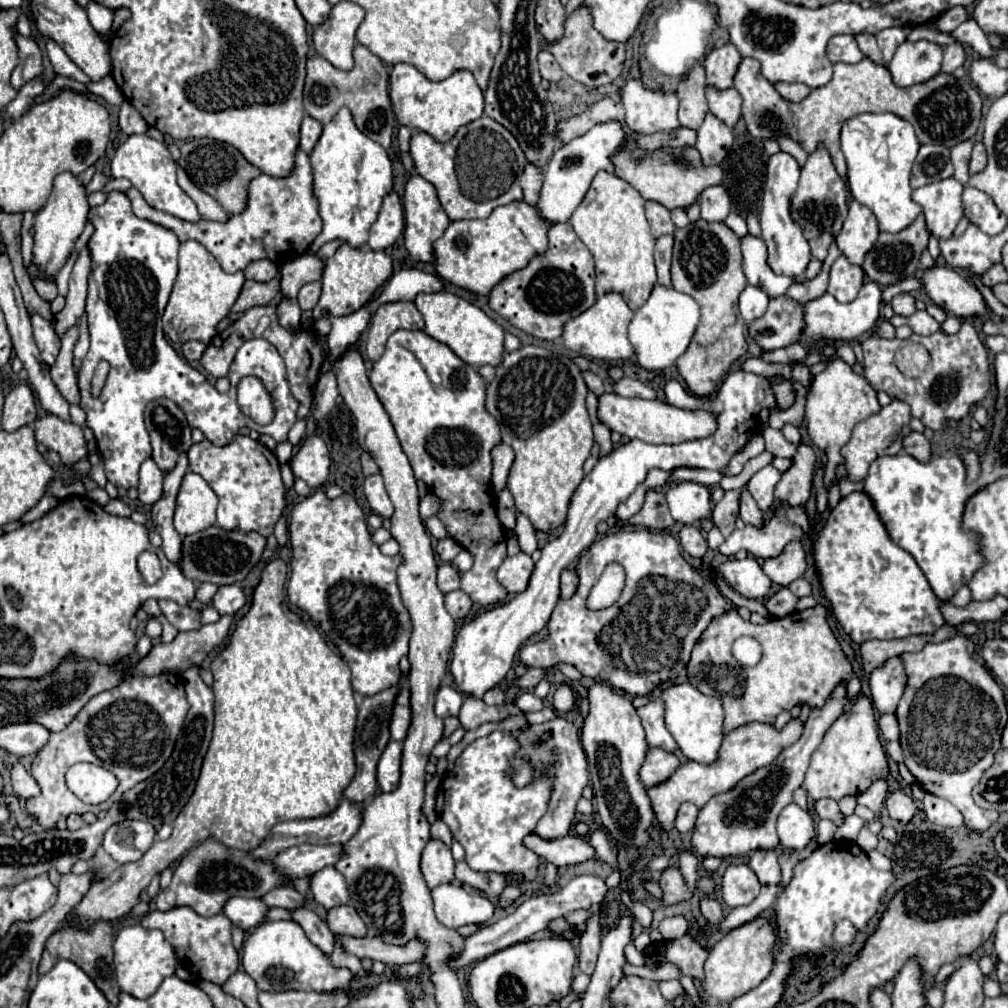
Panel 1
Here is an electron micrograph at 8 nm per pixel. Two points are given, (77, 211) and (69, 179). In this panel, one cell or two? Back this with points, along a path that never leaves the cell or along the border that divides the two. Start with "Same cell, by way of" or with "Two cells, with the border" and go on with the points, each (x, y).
Same cell, by way of (70, 195)

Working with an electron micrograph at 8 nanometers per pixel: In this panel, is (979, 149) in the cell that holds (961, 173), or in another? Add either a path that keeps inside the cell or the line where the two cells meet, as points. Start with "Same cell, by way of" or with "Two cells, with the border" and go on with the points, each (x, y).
Two cells, with the border (970, 175), (969, 166), (975, 140)

